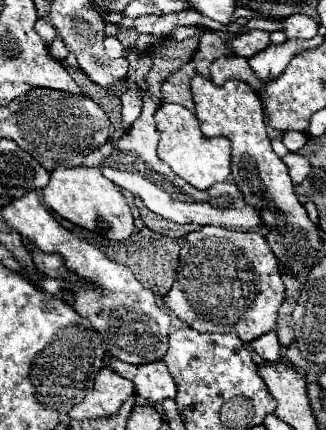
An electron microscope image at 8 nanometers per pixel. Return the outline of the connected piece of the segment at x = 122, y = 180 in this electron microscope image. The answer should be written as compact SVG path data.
M130 53L130 87L140 91L144 99L144 107L140 117L132 123L130 131L120 137L118 143L106 143L94 153L90 153L84 159L86 167L96 167L108 177L112 183L118 187L130 191L132 195L138 195L144 205L154 211L156 215L162 215L174 223L198 223L198 225L218 225L226 229L252 229L260 225L258 213L244 203L242 193L234 183L216 183L206 191L198 191L190 183L178 179L170 167L166 167L158 155L156 155L156 143L158 143L158 133L154 127L154 117L152 113L158 109L158 103L150 101L146 95L146 83L144 83L144 73L150 69L150 59L144 57L144 53Z

